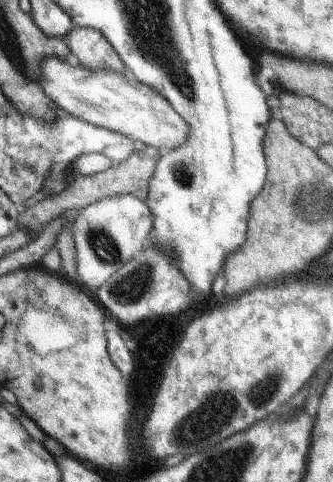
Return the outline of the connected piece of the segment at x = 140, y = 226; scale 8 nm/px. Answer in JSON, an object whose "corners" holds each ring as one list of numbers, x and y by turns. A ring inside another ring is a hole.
{"corners":[[129,194,96,200,79,209,79,216,72,224,74,260,77,279,81,285,97,289,112,273,123,267,132,257,146,247,152,229,152,217,145,202]]}

